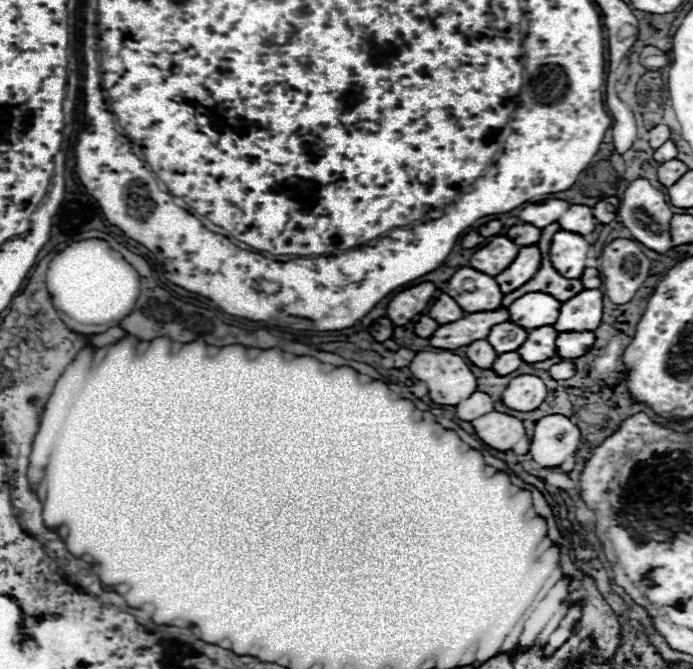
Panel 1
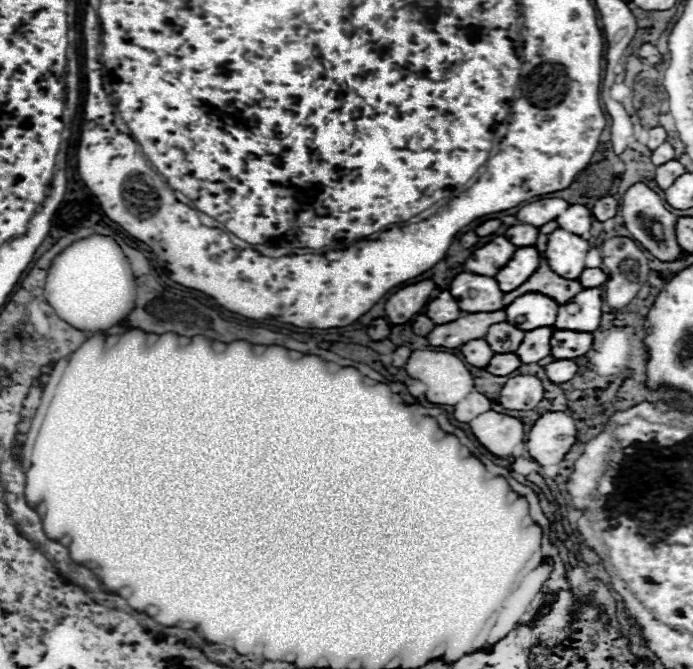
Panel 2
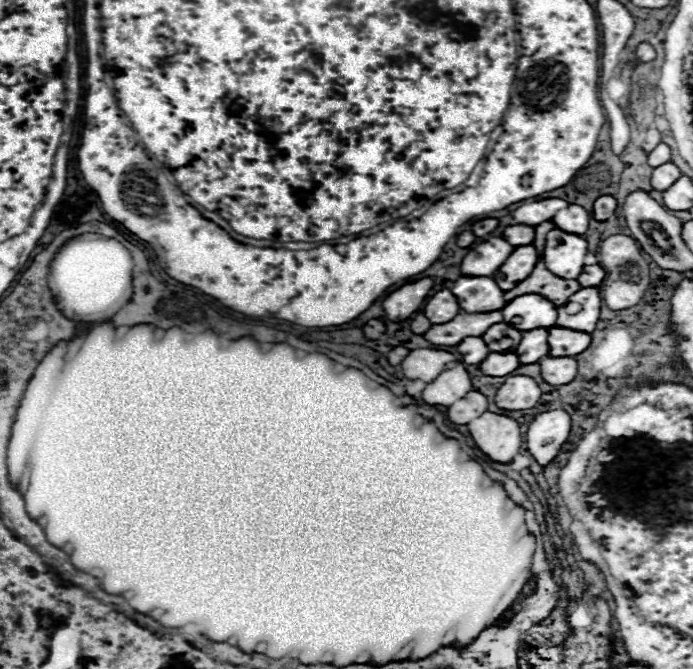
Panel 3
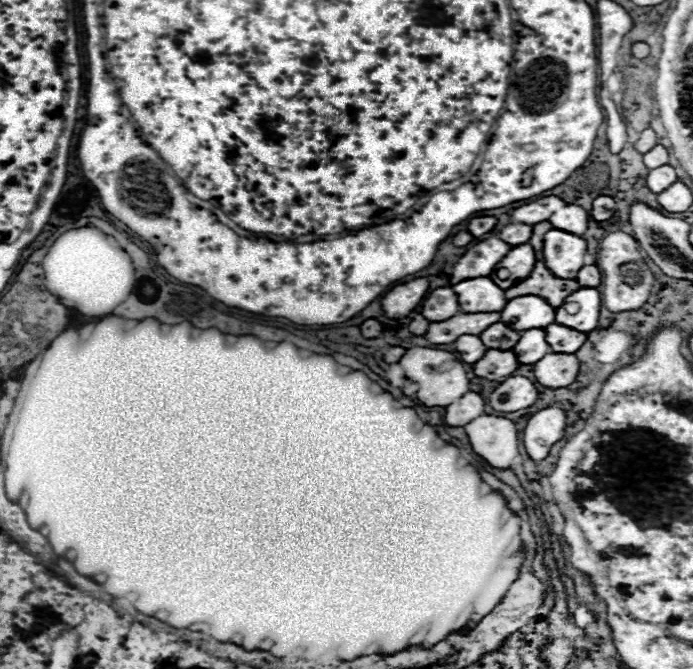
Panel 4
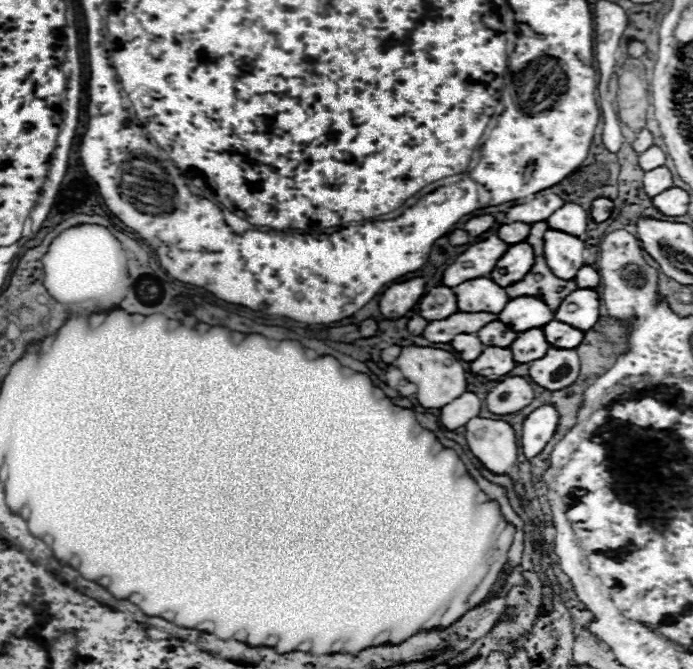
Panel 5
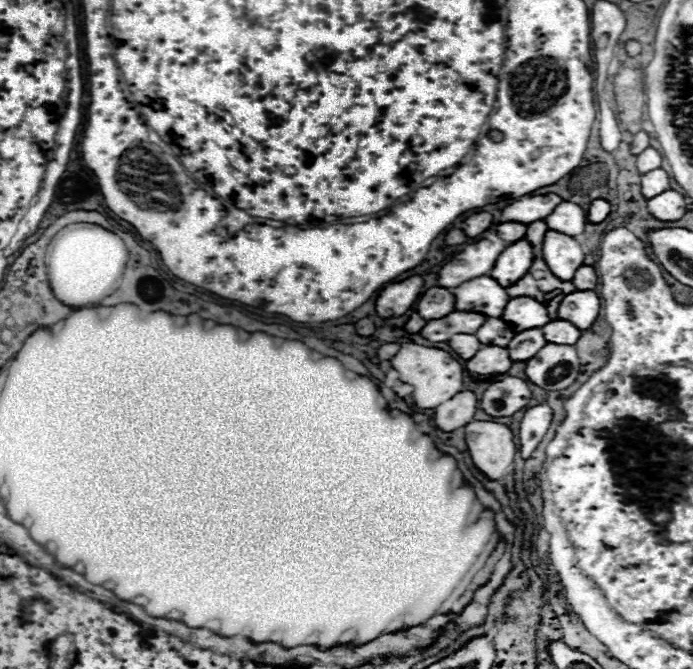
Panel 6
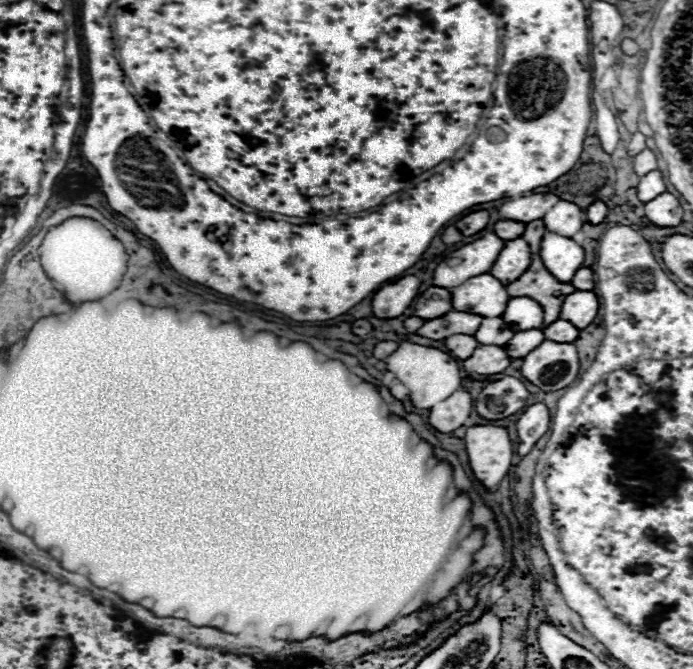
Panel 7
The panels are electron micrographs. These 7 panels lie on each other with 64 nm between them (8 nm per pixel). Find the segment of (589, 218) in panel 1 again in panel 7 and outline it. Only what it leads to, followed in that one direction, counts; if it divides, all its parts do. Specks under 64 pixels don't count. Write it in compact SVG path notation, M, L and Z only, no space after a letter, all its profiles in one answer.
M560 200L560 204L554 204L542 220L548 232L556 232L560 236L570 238L582 228L582 224L586 222L586 216L584 216L584 210L580 210L576 204Z

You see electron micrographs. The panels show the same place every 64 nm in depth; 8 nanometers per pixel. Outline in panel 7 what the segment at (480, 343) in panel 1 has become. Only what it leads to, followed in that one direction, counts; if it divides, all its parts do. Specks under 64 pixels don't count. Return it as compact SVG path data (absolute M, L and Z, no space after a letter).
M456 334L456 336L450 336L444 340L446 348L460 360L466 360L468 356L472 356L474 348L478 346L476 338L474 336L468 336L468 334Z

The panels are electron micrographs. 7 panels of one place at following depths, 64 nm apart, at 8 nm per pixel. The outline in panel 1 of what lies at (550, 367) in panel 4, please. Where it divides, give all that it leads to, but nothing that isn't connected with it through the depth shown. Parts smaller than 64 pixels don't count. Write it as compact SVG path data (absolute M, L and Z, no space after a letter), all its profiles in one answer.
M562 360L562 362L554 364L548 372L550 372L550 376L552 376L554 380L568 380L568 378L574 376L576 366L574 366L572 362L568 362L568 360Z

